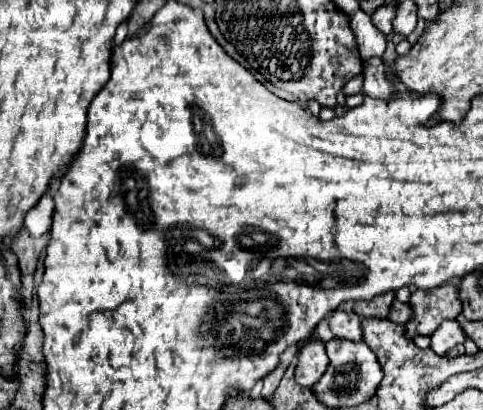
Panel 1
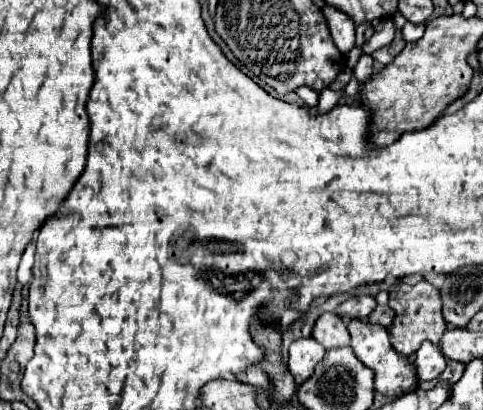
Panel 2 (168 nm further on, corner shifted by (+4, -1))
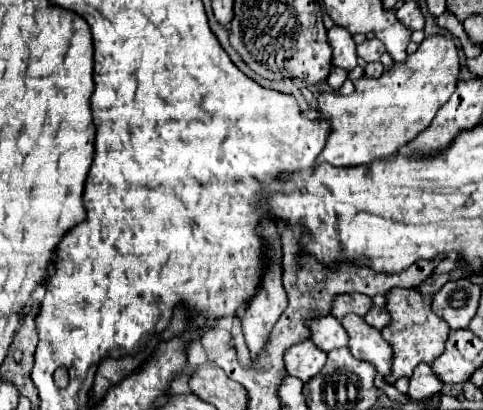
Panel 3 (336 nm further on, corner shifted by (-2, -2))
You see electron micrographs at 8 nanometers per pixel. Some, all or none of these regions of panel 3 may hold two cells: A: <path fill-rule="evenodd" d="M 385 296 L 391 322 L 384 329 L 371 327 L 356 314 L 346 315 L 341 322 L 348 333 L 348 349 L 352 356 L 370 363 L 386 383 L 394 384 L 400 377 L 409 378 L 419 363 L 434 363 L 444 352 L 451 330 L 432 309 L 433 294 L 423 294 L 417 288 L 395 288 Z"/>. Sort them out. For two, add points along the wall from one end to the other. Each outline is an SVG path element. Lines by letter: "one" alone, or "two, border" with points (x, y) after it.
A: two, border (381, 330), (381, 336), (392, 350), (392, 362), (386, 380)

